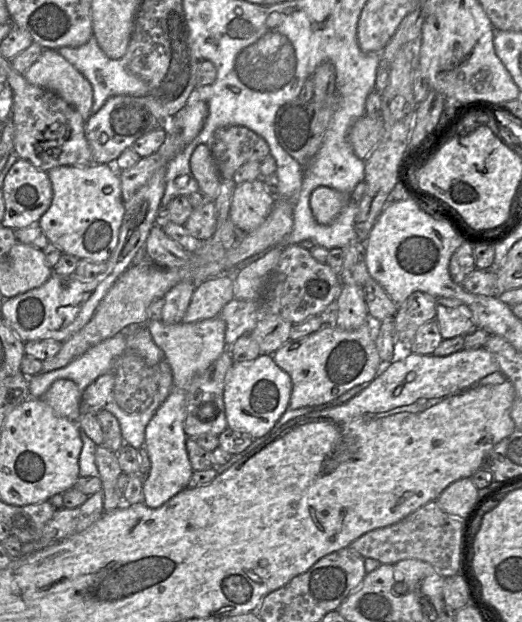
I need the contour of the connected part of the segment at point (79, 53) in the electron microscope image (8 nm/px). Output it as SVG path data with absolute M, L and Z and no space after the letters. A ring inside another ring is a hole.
M91 37L85 44L78 47L61 47L58 53L70 62L90 82L93 90L93 104L91 111L96 113L112 96L146 96L148 87L139 77L131 74L124 67L121 59L109 58L99 47L95 37Z

